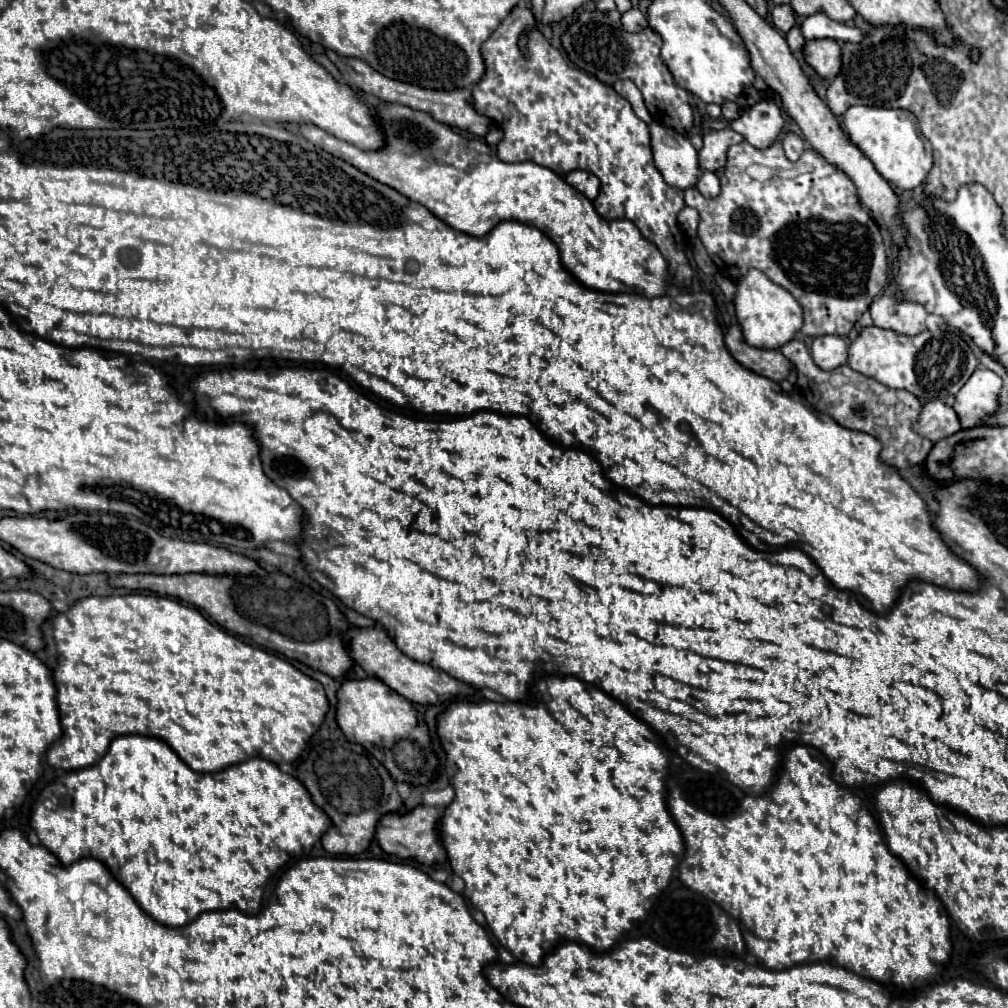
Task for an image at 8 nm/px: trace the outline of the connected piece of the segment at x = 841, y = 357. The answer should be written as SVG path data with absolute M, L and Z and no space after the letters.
M818 336L812 342L812 358L822 370L834 370L848 360L848 342L840 336Z

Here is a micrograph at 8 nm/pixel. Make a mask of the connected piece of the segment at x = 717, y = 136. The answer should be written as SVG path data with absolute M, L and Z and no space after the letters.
M708 130L704 132L704 148L698 152L700 170L718 172L726 164L726 152L736 140L734 130Z

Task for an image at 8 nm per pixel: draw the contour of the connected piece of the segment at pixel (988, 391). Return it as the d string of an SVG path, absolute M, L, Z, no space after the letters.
M980 366L970 376L970 380L956 394L954 402L954 410L964 428L980 426L986 418L998 412L1000 388L1002 388L1002 378L988 368Z

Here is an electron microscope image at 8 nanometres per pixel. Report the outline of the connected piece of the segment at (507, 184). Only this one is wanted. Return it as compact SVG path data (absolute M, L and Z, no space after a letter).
M394 102L372 104L370 108L374 112L374 122L378 124L378 130L384 136L384 146L378 150L360 150L354 144L348 144L344 140L338 140L336 136L330 136L328 132L320 130L314 124L300 124L300 134L312 144L326 148L326 152L330 152L332 156L346 160L360 172L366 172L370 178L398 190L408 200L414 200L426 206L430 212L434 212L434 216L438 216L442 222L446 222L450 228L458 232L464 232L470 236L484 236L498 222L504 222L504 220L518 220L522 224L538 228L558 246L562 254L562 262L568 268L568 272L588 288L594 288L600 292L634 292L642 296L660 296L668 288L668 280L664 278L668 268L658 248L654 248L654 244L644 240L638 228L630 220L600 218L592 200L582 196L576 188L570 188L550 168L544 168L534 162L516 162L516 164L502 162L488 148L486 142L482 140L476 142L476 140L468 140L460 136L450 126L434 120L428 112L412 110L408 106L394 104Z

